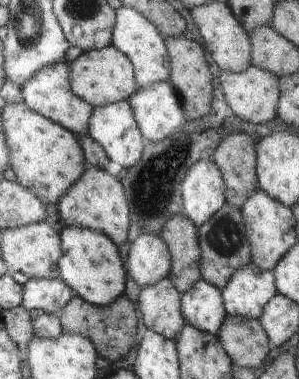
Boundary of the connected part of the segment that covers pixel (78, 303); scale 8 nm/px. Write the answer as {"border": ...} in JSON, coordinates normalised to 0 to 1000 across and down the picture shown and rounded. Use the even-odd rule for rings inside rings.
{"border":[[[247,778],[194,831],[204,873],[288,889],[314,910],[328,942],[371,958],[395,955],[435,929],[452,905],[462,863],[452,807],[452,794],[421,778],[395,784],[368,807],[294,802],[281,789]]]}

